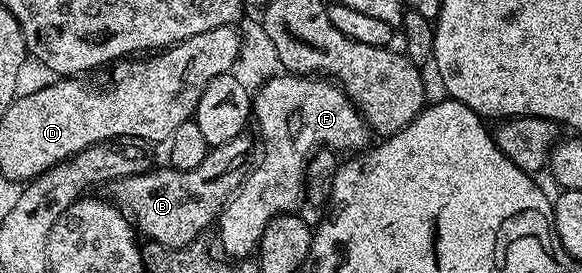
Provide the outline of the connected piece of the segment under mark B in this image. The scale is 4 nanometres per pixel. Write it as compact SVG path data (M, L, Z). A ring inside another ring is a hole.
M243 134L232 142L224 142L224 146L211 148L209 154L204 158L204 162L200 162L200 166L196 166L196 170L176 170L163 166L163 168L155 167L149 172L141 172L139 176L125 176L119 180L111 180L105 185L104 191L107 192L105 195L108 197L109 203L113 204L115 208L119 208L143 237L146 235L148 239L163 244L160 245L163 249L185 248L193 245L196 241L194 239L209 224L211 227L217 221L218 214L225 207L227 200L234 195L243 180L246 179L248 171L246 159L250 156L248 137L249 135Z

